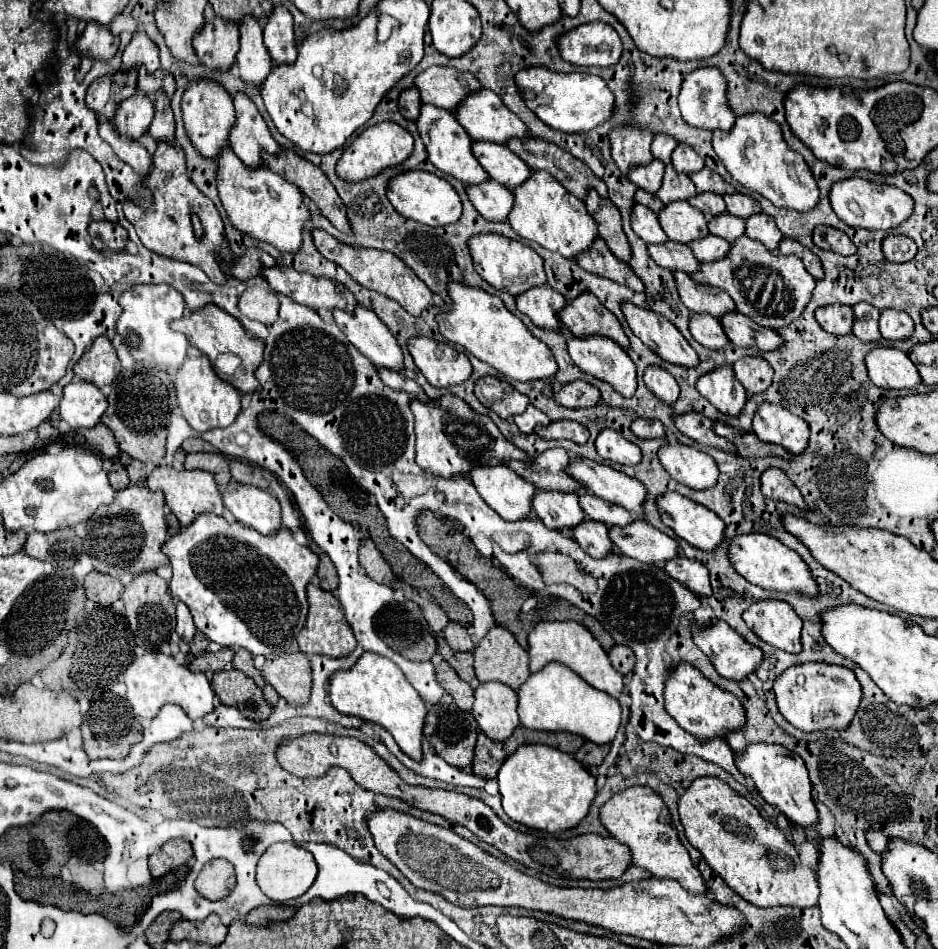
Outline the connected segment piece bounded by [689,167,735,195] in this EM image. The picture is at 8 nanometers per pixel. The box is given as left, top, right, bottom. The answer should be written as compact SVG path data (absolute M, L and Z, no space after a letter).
M703 167L701 171L691 173L689 177L691 177L691 181L695 183L695 187L697 187L699 193L703 193L703 191L711 191L711 193L717 193L717 195L735 193L733 185L729 185L727 181L723 181L721 175L715 173L715 171L711 171L709 167Z

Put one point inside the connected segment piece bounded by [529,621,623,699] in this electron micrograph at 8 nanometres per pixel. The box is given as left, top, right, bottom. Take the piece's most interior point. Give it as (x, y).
(567, 642)

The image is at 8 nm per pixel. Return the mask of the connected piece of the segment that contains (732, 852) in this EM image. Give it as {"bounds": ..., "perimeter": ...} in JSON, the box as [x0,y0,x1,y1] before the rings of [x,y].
{"bounds":[679,777,817,907],"perimeter":[[[699,777],[679,799],[679,815],[685,827],[687,841],[703,855],[707,865],[745,901],[757,907],[813,907],[817,905],[817,881],[813,879],[813,869],[799,863],[799,855],[793,843],[787,841],[783,831],[761,817],[755,805],[741,797],[735,789],[717,777]]]}

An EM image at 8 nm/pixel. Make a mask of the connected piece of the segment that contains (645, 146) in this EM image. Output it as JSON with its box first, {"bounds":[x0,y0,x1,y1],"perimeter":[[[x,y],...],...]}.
{"bounds":[609,125,655,175],"perimeter":[[[617,125],[615,129],[609,131],[611,153],[623,175],[627,175],[633,165],[643,165],[653,159],[651,155],[653,137],[655,133],[643,131],[641,127],[633,125]]]}

